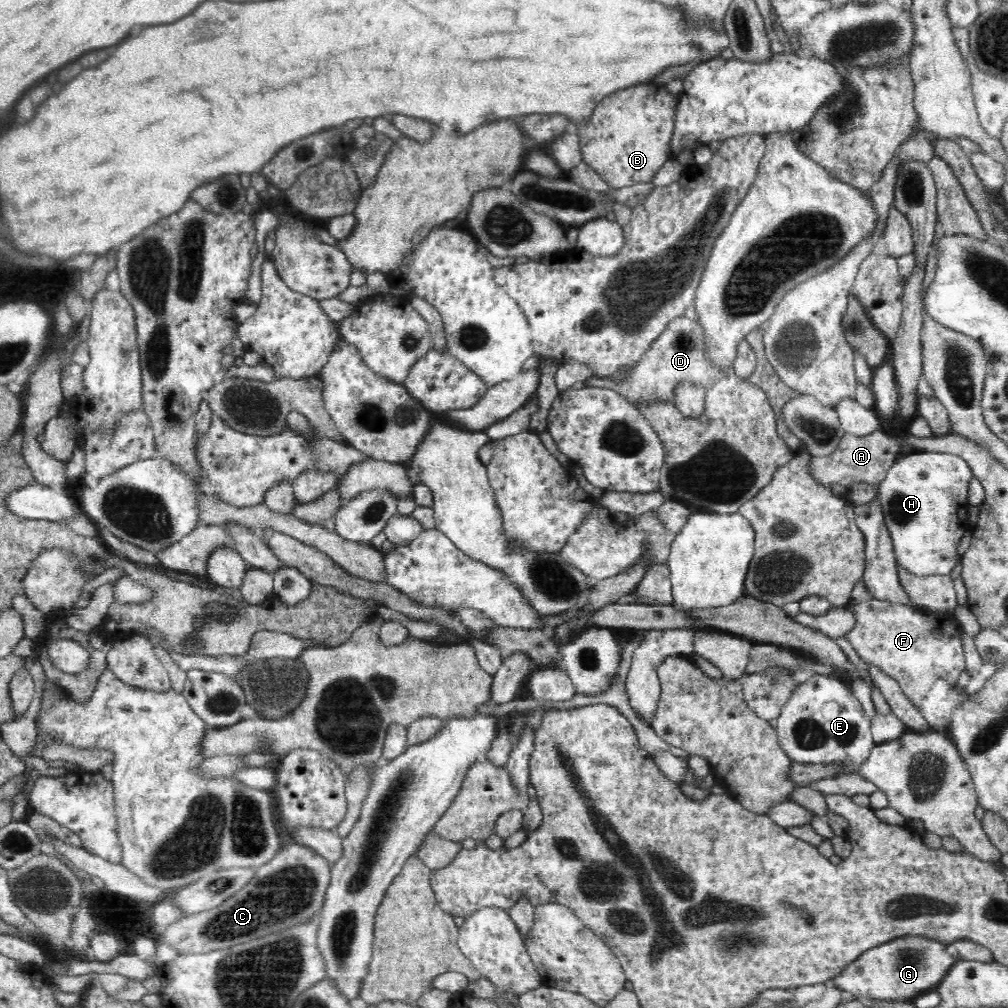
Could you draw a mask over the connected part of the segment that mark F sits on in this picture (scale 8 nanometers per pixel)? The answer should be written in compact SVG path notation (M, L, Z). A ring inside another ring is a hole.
M874 599L867 602L853 602L853 610L856 615L856 623L845 637L862 661L872 666L878 666L884 674L896 679L908 699L913 699L923 679L936 677L946 680L950 685L957 684L957 680L965 670L965 659L959 637L962 628L953 612L932 611L923 608L916 611L906 604L893 604L886 600Z

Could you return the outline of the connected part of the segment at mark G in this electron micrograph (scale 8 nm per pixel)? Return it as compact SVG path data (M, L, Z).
M906 935L866 950L854 962L850 962L838 976L834 976L831 982L838 989L851 992L855 996L907 1001L935 989L957 960L957 956L936 939Z

